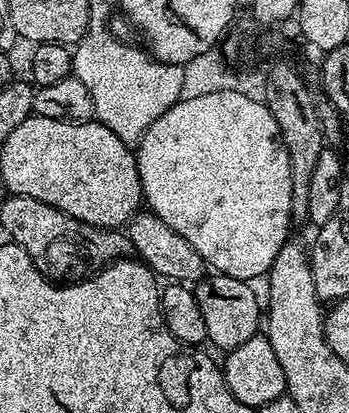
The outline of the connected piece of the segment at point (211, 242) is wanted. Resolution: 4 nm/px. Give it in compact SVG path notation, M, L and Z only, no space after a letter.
M233 91L201 95L200 98L181 99L168 110L164 110L164 114L160 114L160 118L152 122L152 126L148 126L148 130L136 146L136 155L145 207L164 222L168 222L168 226L172 226L172 230L176 230L180 238L185 238L191 244L192 250L196 250L196 254L203 256L207 265L215 273L247 282L257 281L269 273L272 262L276 262L276 254L280 254L280 246L284 246L284 242L292 232L290 222L292 174L288 162L288 150L282 141L280 126L276 126L276 118L272 118L265 103L252 101L246 98L244 93Z

